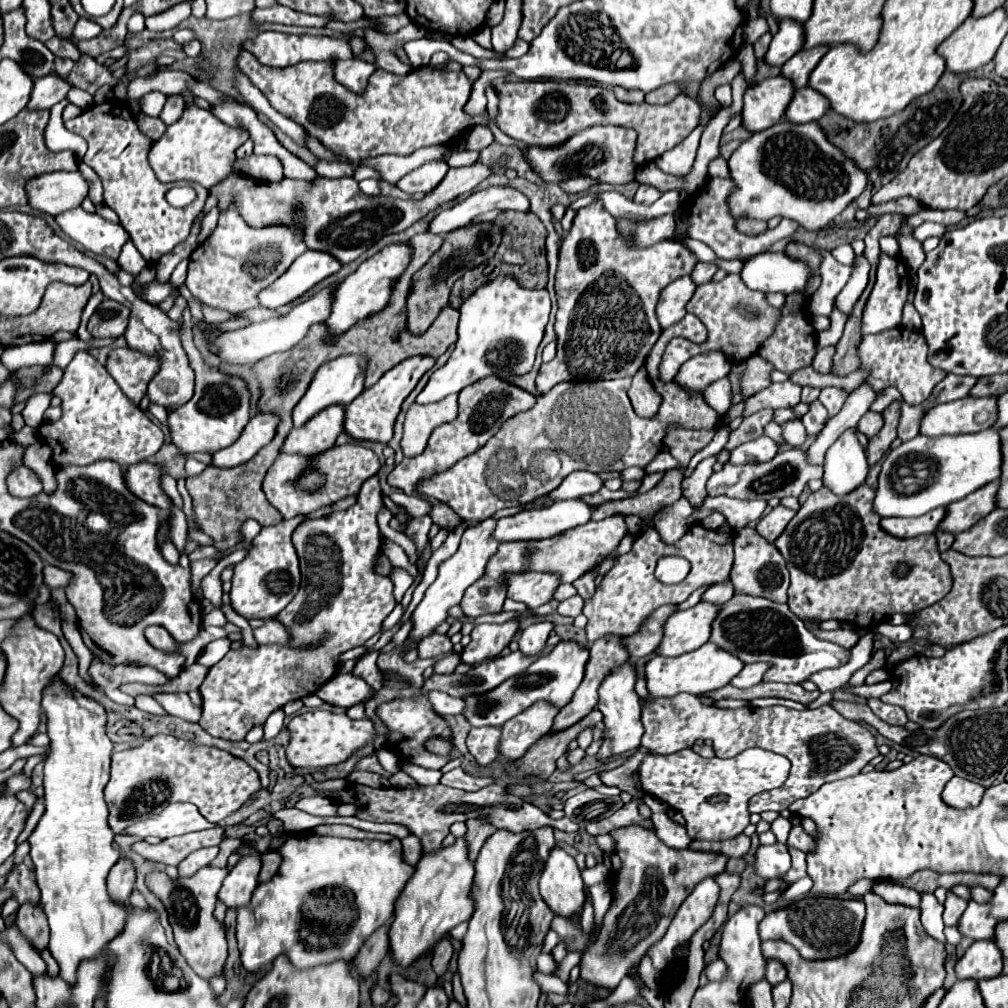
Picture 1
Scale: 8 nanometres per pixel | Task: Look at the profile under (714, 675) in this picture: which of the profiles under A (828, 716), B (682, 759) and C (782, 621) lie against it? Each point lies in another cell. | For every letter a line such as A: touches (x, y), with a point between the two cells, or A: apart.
A: touches (675, 695)
B: apart
C: touches (727, 651)

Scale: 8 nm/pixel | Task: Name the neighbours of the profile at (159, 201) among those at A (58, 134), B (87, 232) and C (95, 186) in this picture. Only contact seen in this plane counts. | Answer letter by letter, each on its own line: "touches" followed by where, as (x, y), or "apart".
A: touches (78, 135)
B: touches (124, 228)
C: touches (98, 177)

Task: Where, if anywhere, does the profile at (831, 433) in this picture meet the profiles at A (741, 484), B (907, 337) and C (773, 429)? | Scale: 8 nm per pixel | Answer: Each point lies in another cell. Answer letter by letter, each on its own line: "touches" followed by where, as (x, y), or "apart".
A: touches (811, 460)
B: touches (870, 387)
C: apart

